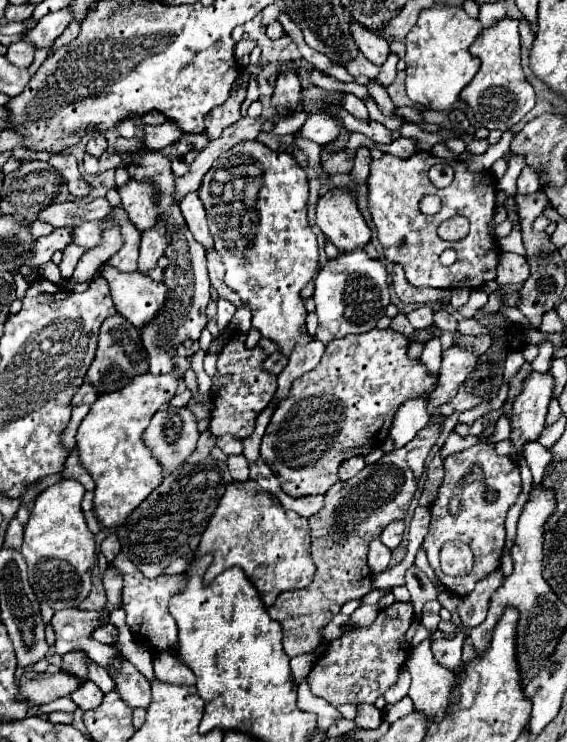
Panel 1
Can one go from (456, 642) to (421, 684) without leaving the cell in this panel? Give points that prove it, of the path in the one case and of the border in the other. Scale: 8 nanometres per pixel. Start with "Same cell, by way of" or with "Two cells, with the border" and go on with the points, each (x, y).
Two cells, with the border (433, 640), (431, 650), (436, 661), (456, 673)

